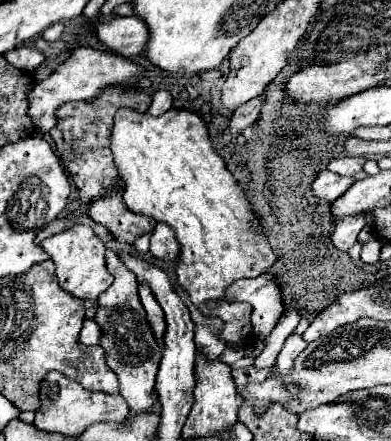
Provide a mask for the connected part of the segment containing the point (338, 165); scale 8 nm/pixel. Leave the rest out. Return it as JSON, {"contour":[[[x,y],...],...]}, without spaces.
{"contour":[[[339,157],[339,159],[333,159],[327,165],[327,169],[333,173],[339,173],[339,175],[355,175],[363,169],[365,161],[367,161],[365,157]]]}

